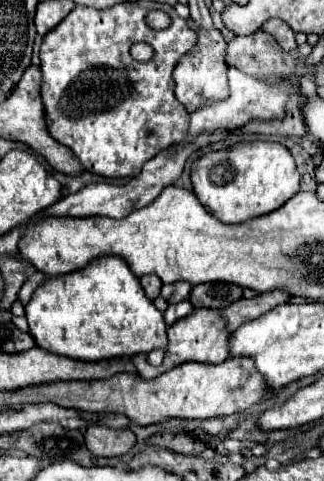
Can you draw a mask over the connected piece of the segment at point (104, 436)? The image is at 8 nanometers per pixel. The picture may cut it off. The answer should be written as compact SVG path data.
M93 423L85 431L85 445L95 457L117 457L135 445L135 435L131 429L111 429Z

